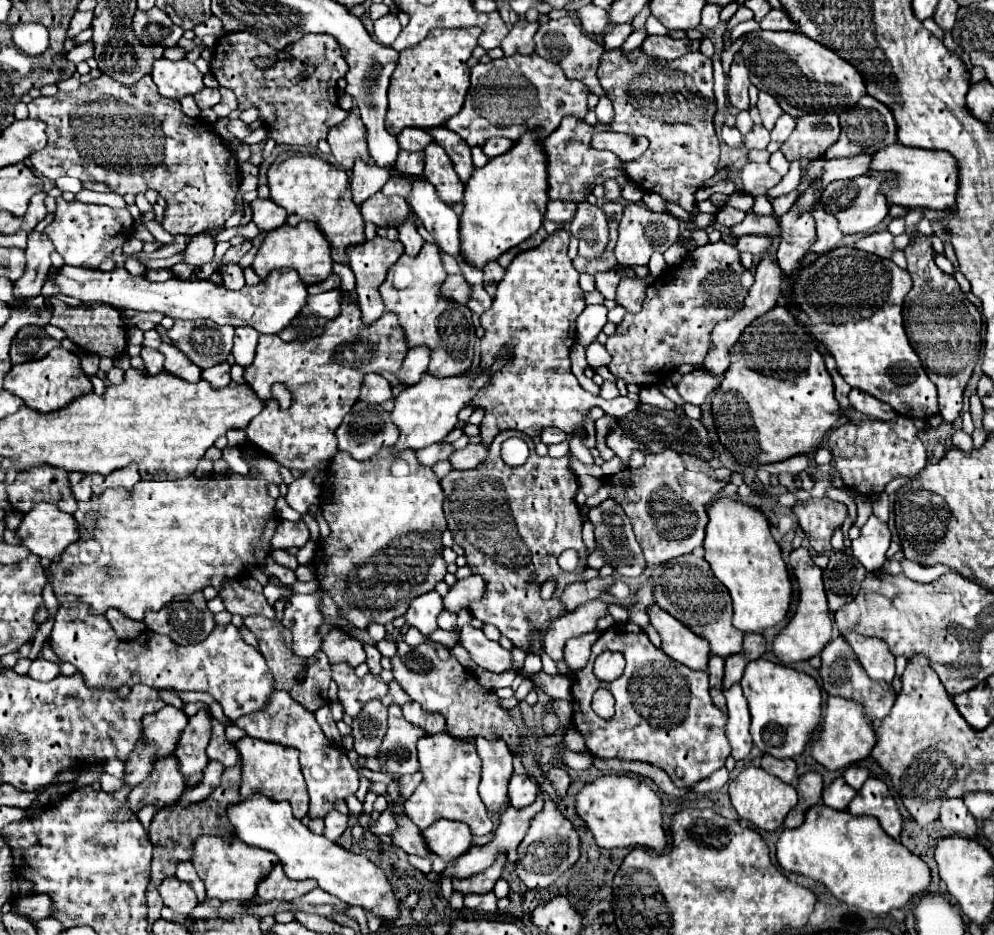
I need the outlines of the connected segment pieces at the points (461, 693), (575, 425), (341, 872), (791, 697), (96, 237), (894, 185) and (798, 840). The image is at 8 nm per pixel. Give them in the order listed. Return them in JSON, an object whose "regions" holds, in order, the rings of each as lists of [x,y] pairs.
{"regions":[[[[398,635],[396,641],[398,653],[392,657],[394,677],[398,685],[410,695],[412,701],[420,703],[424,711],[440,713],[446,717],[446,731],[460,741],[476,741],[484,737],[488,741],[504,741],[512,753],[518,753],[522,747],[522,733],[512,721],[508,709],[500,705],[500,699],[494,691],[484,689],[476,677],[472,677],[456,659],[446,655],[446,647],[440,643],[424,643],[410,647],[404,641],[404,635]]],[[[560,229],[548,235],[542,245],[522,251],[508,265],[504,279],[498,283],[492,307],[480,315],[484,327],[482,337],[482,367],[490,365],[500,351],[512,353],[508,365],[494,373],[492,379],[478,391],[474,405],[486,411],[480,423],[482,443],[490,445],[496,431],[516,429],[530,437],[540,435],[546,427],[558,427],[572,435],[584,427],[586,415],[592,407],[602,407],[604,413],[624,417],[638,407],[628,397],[612,401],[592,395],[578,385],[576,375],[570,371],[570,347],[576,337],[576,317],[584,311],[584,291],[578,285],[578,271],[568,257],[570,235]]],[[[252,793],[248,799],[228,807],[228,819],[238,839],[250,847],[274,851],[290,879],[316,879],[318,887],[348,905],[360,905],[374,911],[380,919],[396,919],[398,903],[392,887],[378,865],[364,855],[346,851],[330,839],[312,833],[300,819],[294,817],[288,801],[274,801],[262,793]]],[[[756,659],[750,661],[746,667],[746,673],[740,681],[744,695],[748,699],[748,709],[752,717],[752,739],[754,745],[776,759],[788,759],[796,757],[804,751],[808,745],[812,733],[820,725],[822,715],[822,693],[818,683],[792,667],[776,665],[768,659]]],[[[58,197],[54,221],[44,231],[50,233],[50,239],[54,241],[54,247],[62,255],[66,265],[98,269],[100,263],[106,257],[110,257],[116,247],[124,245],[130,231],[134,231],[134,221],[128,209],[112,209],[106,205],[86,205],[80,201],[68,203],[62,197]]],[[[894,143],[882,151],[876,151],[874,161],[872,161],[872,171],[894,171],[898,175],[896,181],[888,181],[886,193],[888,201],[892,205],[902,205],[906,209],[954,209],[956,207],[956,193],[958,193],[958,163],[948,151],[934,151],[934,149],[916,149],[916,147],[906,147],[900,143]]],[[[822,803],[806,813],[806,821],[798,829],[782,831],[776,843],[776,857],[782,869],[824,883],[840,901],[874,915],[904,907],[930,885],[928,865],[900,841],[886,835],[878,819],[868,815],[856,817]]]]}

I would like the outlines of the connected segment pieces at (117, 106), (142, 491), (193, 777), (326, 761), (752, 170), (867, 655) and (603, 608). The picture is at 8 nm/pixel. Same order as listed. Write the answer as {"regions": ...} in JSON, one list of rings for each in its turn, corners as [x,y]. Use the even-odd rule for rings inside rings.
{"regions":[[[[118,85],[114,101],[82,105],[84,113],[102,117],[76,115],[78,101],[68,95],[40,96],[30,101],[30,119],[44,121],[48,135],[48,145],[30,157],[32,167],[52,181],[62,175],[80,181],[102,181],[118,195],[154,189],[168,201],[162,227],[172,235],[196,235],[208,227],[224,225],[236,211],[234,197],[240,185],[234,151],[214,135],[206,121],[184,115],[178,101],[158,99],[158,105],[152,105],[144,117],[112,117],[124,115],[128,103],[132,107],[134,101],[142,105],[134,85]]],[[[272,457],[260,459],[258,475],[245,476],[241,481],[224,475],[204,479],[190,475],[178,481],[138,481],[132,491],[106,489],[90,501],[78,503],[74,515],[80,523],[80,539],[50,567],[50,583],[58,601],[90,603],[92,613],[106,613],[110,607],[116,607],[126,617],[144,621],[146,611],[158,611],[176,595],[192,595],[208,585],[220,591],[226,581],[238,581],[248,571],[248,565],[262,565],[278,527],[276,501],[268,495],[267,484],[272,482],[279,486],[283,478],[279,473],[280,465]]],[[[200,709],[196,715],[188,719],[188,727],[182,731],[182,737],[178,739],[174,755],[180,761],[182,775],[188,775],[186,785],[194,785],[198,777],[202,777],[202,771],[208,765],[206,757],[206,745],[212,737],[212,715],[208,709]]],[[[274,693],[274,701],[270,703],[270,709],[266,709],[266,713],[252,713],[250,717],[240,717],[236,725],[244,729],[250,737],[288,745],[300,751],[300,765],[310,795],[308,819],[324,819],[326,813],[334,809],[334,803],[338,799],[346,799],[358,791],[358,771],[352,767],[350,759],[346,757],[346,751],[326,739],[320,725],[316,723],[314,713],[298,705],[298,701],[290,697],[290,693]]],[[[746,163],[740,169],[740,181],[744,185],[744,193],[766,195],[766,191],[780,181],[780,175],[770,169],[768,163]]],[[[844,633],[850,641],[856,657],[860,659],[862,667],[866,669],[872,681],[892,683],[894,679],[894,655],[890,653],[886,641],[878,637],[862,637],[858,633]]],[[[600,599],[586,601],[570,613],[556,617],[544,637],[544,651],[554,657],[554,661],[564,661],[564,645],[570,637],[578,637],[586,631],[594,631],[600,617],[608,615],[608,603]]]]}

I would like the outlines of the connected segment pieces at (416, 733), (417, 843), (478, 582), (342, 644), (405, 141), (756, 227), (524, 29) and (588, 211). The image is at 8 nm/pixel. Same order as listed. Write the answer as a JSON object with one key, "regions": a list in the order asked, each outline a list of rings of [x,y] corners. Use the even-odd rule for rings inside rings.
{"regions":[[[[398,705],[388,707],[388,731],[380,747],[380,763],[384,773],[414,773],[420,769],[416,743],[422,737],[422,729],[414,727],[404,719],[402,709]]],[[[394,809],[394,813],[398,815],[398,829],[392,833],[392,843],[410,855],[418,855],[418,857],[434,855],[430,853],[430,847],[426,845],[422,831],[406,815],[398,813],[398,809]]],[[[470,575],[450,587],[448,595],[444,597],[444,607],[458,613],[460,609],[468,609],[472,601],[480,601],[484,597],[484,593],[486,593],[484,577]]],[[[324,623],[322,625],[322,637],[324,637],[322,639],[322,651],[328,655],[330,663],[346,661],[352,667],[356,667],[356,665],[366,661],[362,641],[348,635],[346,631],[342,631],[330,623]]],[[[404,129],[398,135],[398,145],[404,151],[422,151],[426,143],[430,143],[430,135],[424,129]]],[[[752,211],[746,213],[746,219],[742,223],[732,227],[732,235],[734,237],[740,237],[740,235],[768,235],[768,237],[776,237],[780,233],[782,233],[780,221],[774,215],[758,217]]],[[[526,19],[518,21],[506,39],[502,41],[502,51],[506,57],[520,53],[520,55],[532,55],[534,53],[534,33],[538,29],[538,23],[528,23]]],[[[586,201],[578,203],[576,215],[570,221],[570,233],[574,237],[578,237],[578,241],[580,241],[578,255],[582,255],[586,259],[598,257],[608,243],[608,219],[598,205],[592,205]],[[578,217],[590,217],[590,219],[580,221]],[[578,223],[582,225],[582,229],[578,229]]]]}

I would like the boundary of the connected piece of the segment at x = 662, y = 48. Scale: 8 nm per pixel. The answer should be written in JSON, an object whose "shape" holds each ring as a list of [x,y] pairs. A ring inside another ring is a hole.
{"shape":[[[648,35],[642,43],[642,53],[658,59],[676,59],[686,53],[699,51],[699,48],[700,40],[673,39],[663,35]]]}

